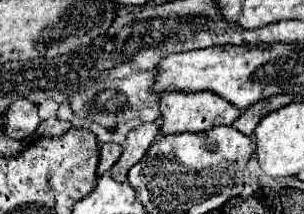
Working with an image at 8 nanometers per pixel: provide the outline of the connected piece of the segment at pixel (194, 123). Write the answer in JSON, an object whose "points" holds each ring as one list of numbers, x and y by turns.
{"points":[[202,90,202,92,168,92,168,94,162,96,160,110,162,110,162,120,160,120,162,134,206,132,206,130,212,130,214,126,220,126,220,124,232,124,242,114,240,108,236,108,234,104,230,104,228,100,224,100,222,96,218,96,210,90]]}

